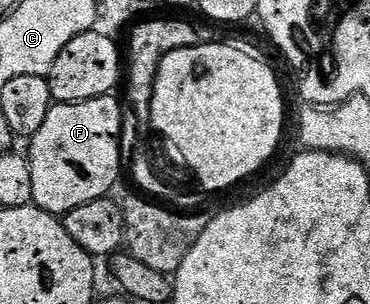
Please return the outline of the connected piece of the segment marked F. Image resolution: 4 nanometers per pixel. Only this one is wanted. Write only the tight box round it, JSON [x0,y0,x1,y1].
[29,94,125,217]

